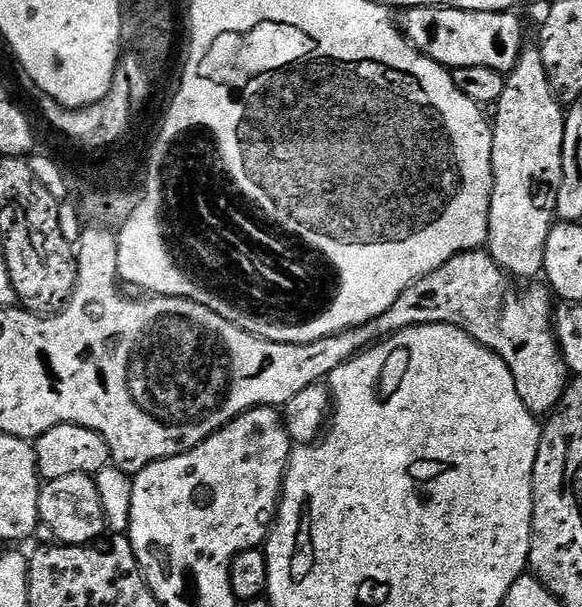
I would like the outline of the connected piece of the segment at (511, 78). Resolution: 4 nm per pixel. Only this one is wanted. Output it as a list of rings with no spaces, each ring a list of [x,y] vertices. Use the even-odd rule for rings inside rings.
[[[529,44],[522,49],[517,65],[508,71],[505,79],[505,87],[502,95],[499,96],[495,103],[497,115],[492,115],[491,125],[493,128],[493,151],[491,152],[491,160],[493,161],[493,195],[491,196],[491,212],[489,213],[489,241],[487,243],[487,253],[493,257],[495,264],[499,264],[506,274],[514,279],[529,278],[525,280],[533,280],[533,278],[542,273],[545,269],[543,264],[543,252],[547,244],[547,236],[551,232],[551,228],[555,224],[555,215],[557,213],[557,197],[559,196],[559,188],[563,180],[563,128],[565,127],[565,110],[562,103],[555,97],[553,89],[547,80],[547,70],[543,68],[543,56],[540,49],[536,45]]]

